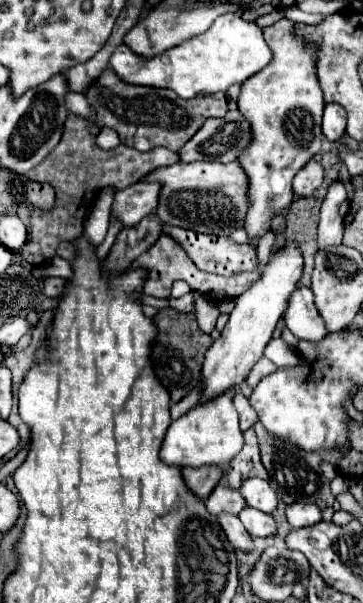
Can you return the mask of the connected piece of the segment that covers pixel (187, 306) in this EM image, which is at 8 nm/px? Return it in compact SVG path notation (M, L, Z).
M188 293L188 295L180 297L180 299L170 297L168 301L170 301L170 307L180 311L180 313L194 313L194 295L192 293Z

